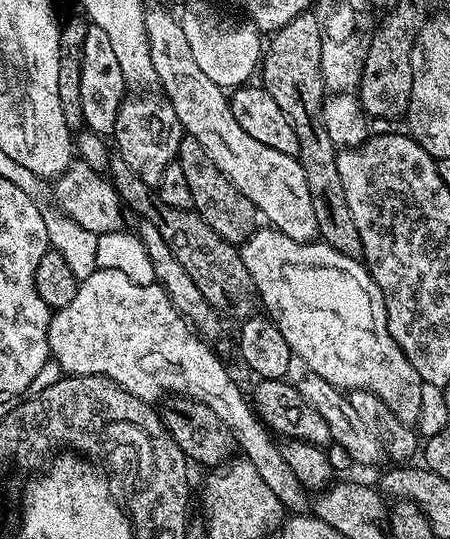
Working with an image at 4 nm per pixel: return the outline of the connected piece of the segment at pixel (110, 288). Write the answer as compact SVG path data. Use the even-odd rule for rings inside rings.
M99 267L87 279L79 282L77 294L70 303L53 312L48 328L51 360L58 362L65 374L85 377L98 373L101 377L109 377L111 381L119 383L130 395L149 403L159 402L165 395L179 395L206 403L206 407L210 407L210 411L214 411L214 415L218 415L218 419L230 431L235 448L244 452L241 453L243 460L254 463L254 471L258 471L258 475L262 475L262 480L266 482L266 487L270 487L270 491L278 495L285 510L289 514L305 512L310 505L309 490L300 486L298 475L294 475L294 471L290 471L286 464L286 459L282 459L280 445L268 427L256 416L251 400L236 386L227 367L216 358L208 345L209 342L178 312L168 297L168 292L161 289L159 284L139 285L126 279L126 275L115 273L113 269Z

